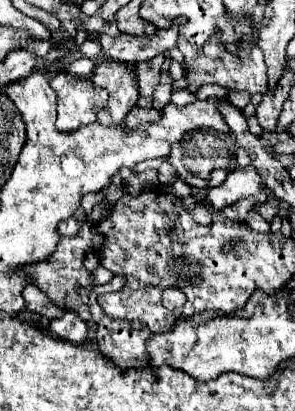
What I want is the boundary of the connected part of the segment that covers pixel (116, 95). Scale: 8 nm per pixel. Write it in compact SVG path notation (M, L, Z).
M105 59L95 67L95 73L91 77L93 85L103 87L109 93L109 103L97 117L101 125L121 127L125 123L125 115L137 105L139 93L137 83L131 77L133 69L133 63L117 63L111 59Z

